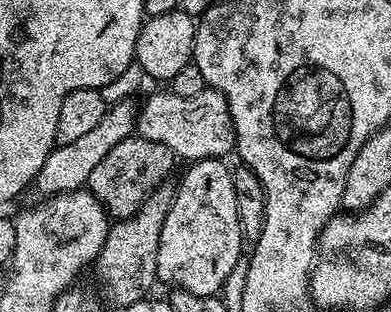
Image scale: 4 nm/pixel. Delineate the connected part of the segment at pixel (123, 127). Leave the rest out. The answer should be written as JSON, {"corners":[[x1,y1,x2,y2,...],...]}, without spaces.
{"corners":[[119,99,108,106,105,117,85,137,78,141,65,143,56,146,54,151,49,153,45,165,37,173,33,184,34,190,40,191,40,196,50,197,62,195,65,191,78,191,86,184,89,173,93,173,94,167,113,149,113,145,119,145,121,141,132,138,137,127,137,103,131,99]]}

